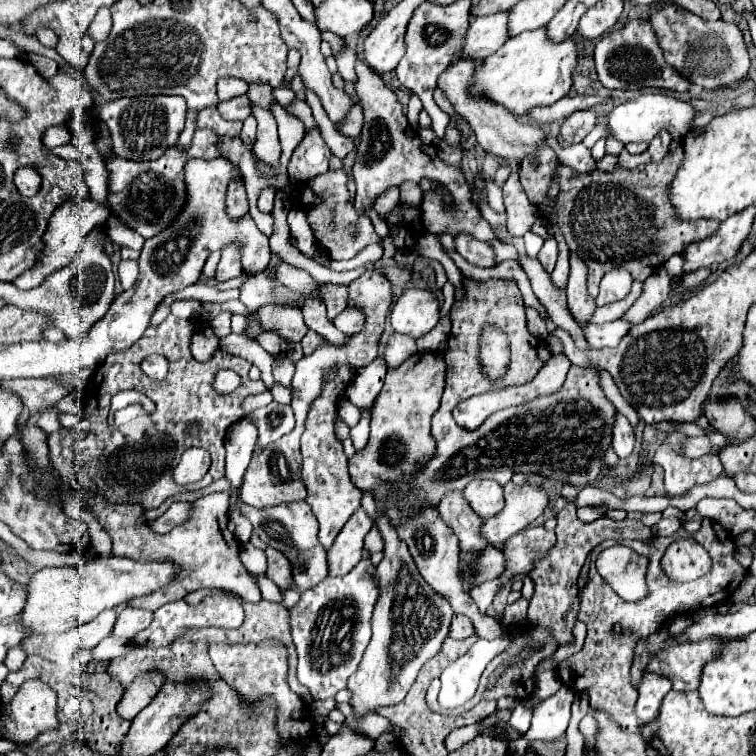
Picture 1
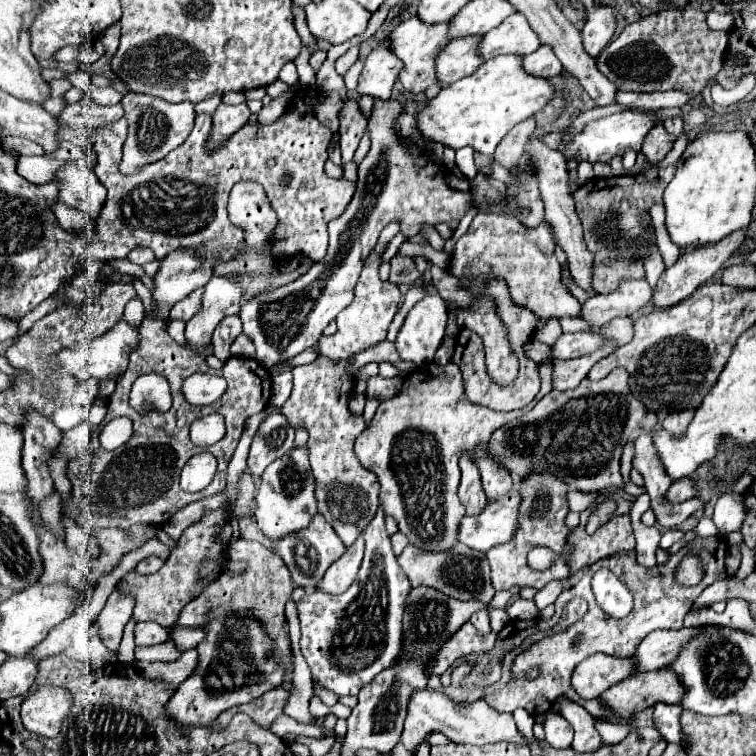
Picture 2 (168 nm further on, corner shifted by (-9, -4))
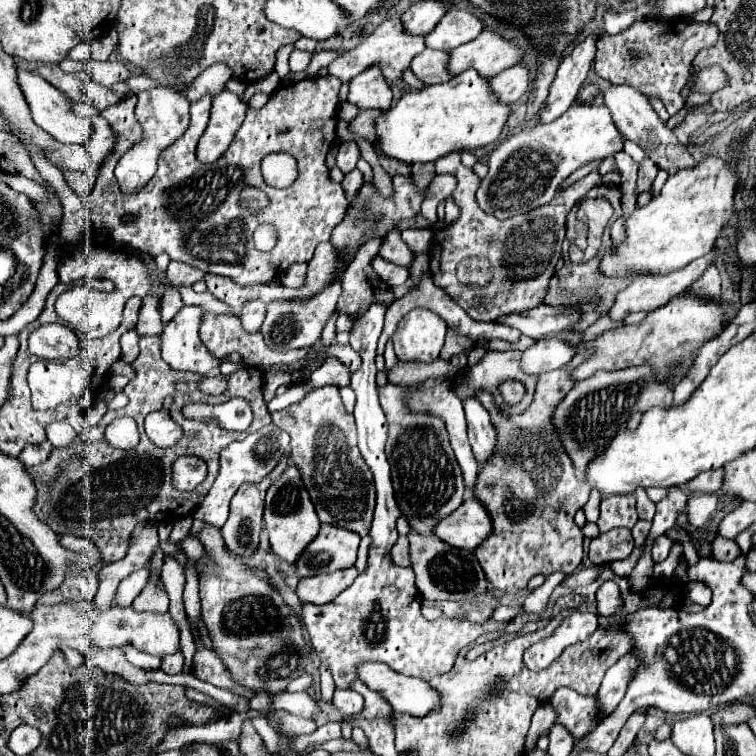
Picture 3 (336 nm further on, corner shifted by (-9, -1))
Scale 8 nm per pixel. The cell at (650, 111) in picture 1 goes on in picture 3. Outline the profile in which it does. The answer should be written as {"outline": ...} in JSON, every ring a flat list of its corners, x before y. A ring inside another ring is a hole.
{"outline":[[572,105,562,117,554,119,552,123,540,123,534,127,528,127,506,141,502,141,488,161,488,175,482,179,482,185,476,193,476,201,484,213,492,213,496,219,510,219,518,213,528,213,536,207,542,207,554,199,558,185,562,179,566,179,572,171,576,171,582,165,588,165,592,161,602,161,604,157,616,155,624,147,624,137,616,129,610,111,606,111,604,105]]}

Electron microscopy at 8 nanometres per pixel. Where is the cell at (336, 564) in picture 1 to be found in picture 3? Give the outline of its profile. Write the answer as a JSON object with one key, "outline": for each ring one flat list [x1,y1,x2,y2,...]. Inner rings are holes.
{"outline":[[350,567,344,571,334,571,330,575,306,577,306,579,300,579,296,595,300,597,300,601,324,605,324,603,330,603,336,595,340,595,356,577,358,577,356,567]]}

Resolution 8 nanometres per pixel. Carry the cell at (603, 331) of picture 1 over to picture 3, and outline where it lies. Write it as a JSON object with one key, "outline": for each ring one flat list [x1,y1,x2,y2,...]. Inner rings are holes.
{"outline":[[558,337,540,339,536,345,524,351,522,369,526,373,540,375,542,371,552,371,566,365,574,357,574,345]]}

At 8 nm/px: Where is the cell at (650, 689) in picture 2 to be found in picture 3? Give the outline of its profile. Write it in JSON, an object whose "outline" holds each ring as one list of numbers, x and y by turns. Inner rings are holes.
{"outline":[[560,687,552,695,550,703,558,711,556,721,568,727,574,737,590,733,604,719,596,695,580,695,576,691,570,691,568,687]]}

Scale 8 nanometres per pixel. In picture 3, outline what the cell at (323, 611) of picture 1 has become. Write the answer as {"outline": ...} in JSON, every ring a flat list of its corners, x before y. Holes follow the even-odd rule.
{"outline":[[372,303,370,311,366,311,366,315,358,319,358,323,354,323,350,331,350,345,362,357,362,369,352,375,352,383,350,383,350,387,356,393,354,417,358,425,358,449,362,453,362,459,374,473,374,485,378,495,374,521,368,533,372,539,372,545,368,549,368,567,334,601,326,605,314,605,302,601,298,611,298,619,304,621,314,653,320,657,322,663,330,667,338,689,350,689,350,685,358,679,356,675,358,667,366,661,380,661,402,675,430,681,432,677,450,671,462,647,474,643,484,633,498,631,502,627,502,623,496,623,492,619,480,625,466,619,446,616,434,621,420,617,422,595,418,593,414,571,410,567,396,567,394,561,390,559,390,549,398,539,396,519,400,517,400,511,392,491,390,465,384,455,384,443,388,431,386,431,384,411,378,403,376,365,374,365,376,341,382,331,384,313,386,307,382,307,382,303]]}

